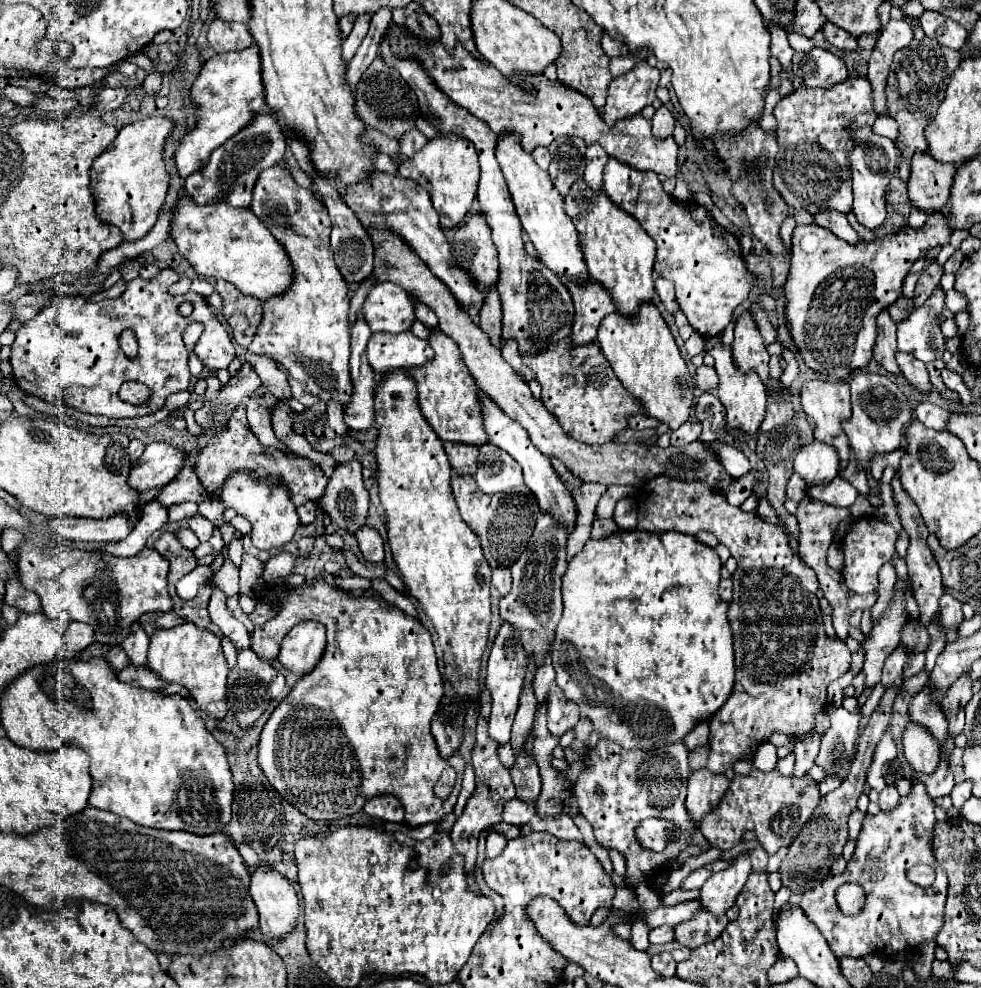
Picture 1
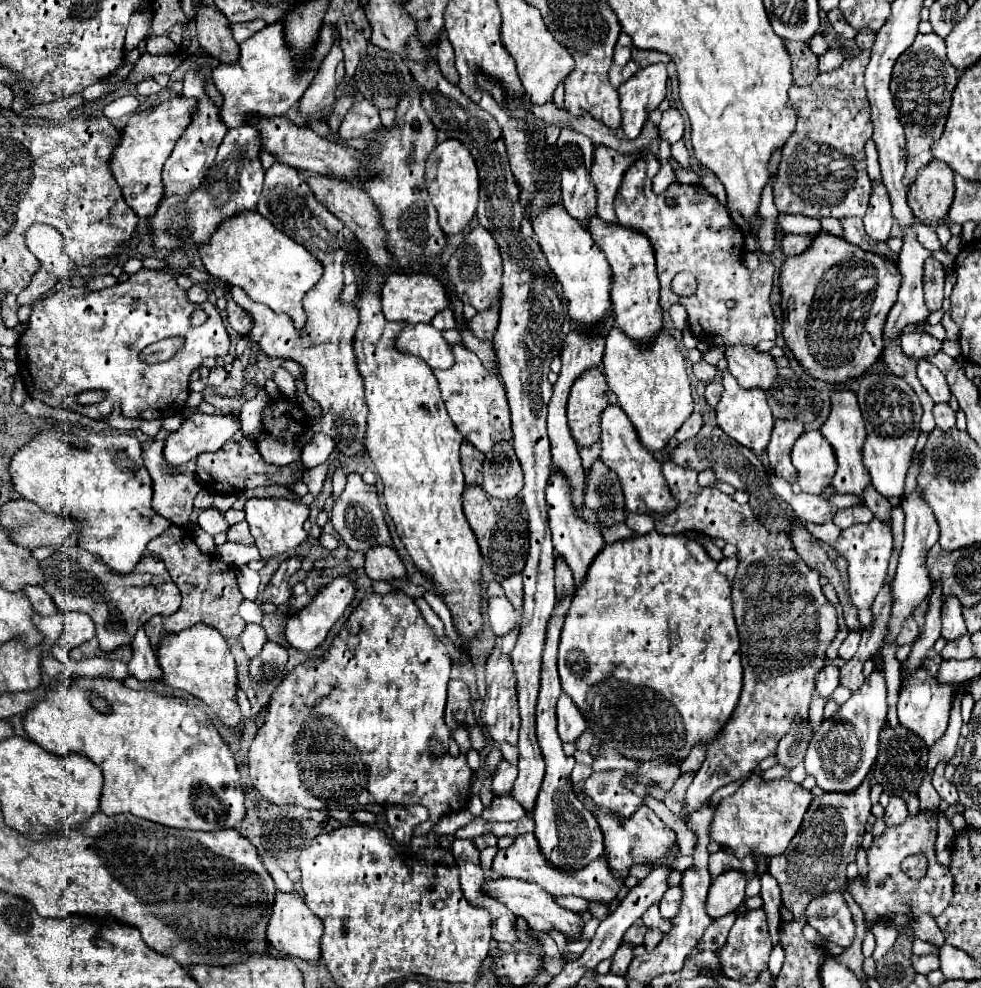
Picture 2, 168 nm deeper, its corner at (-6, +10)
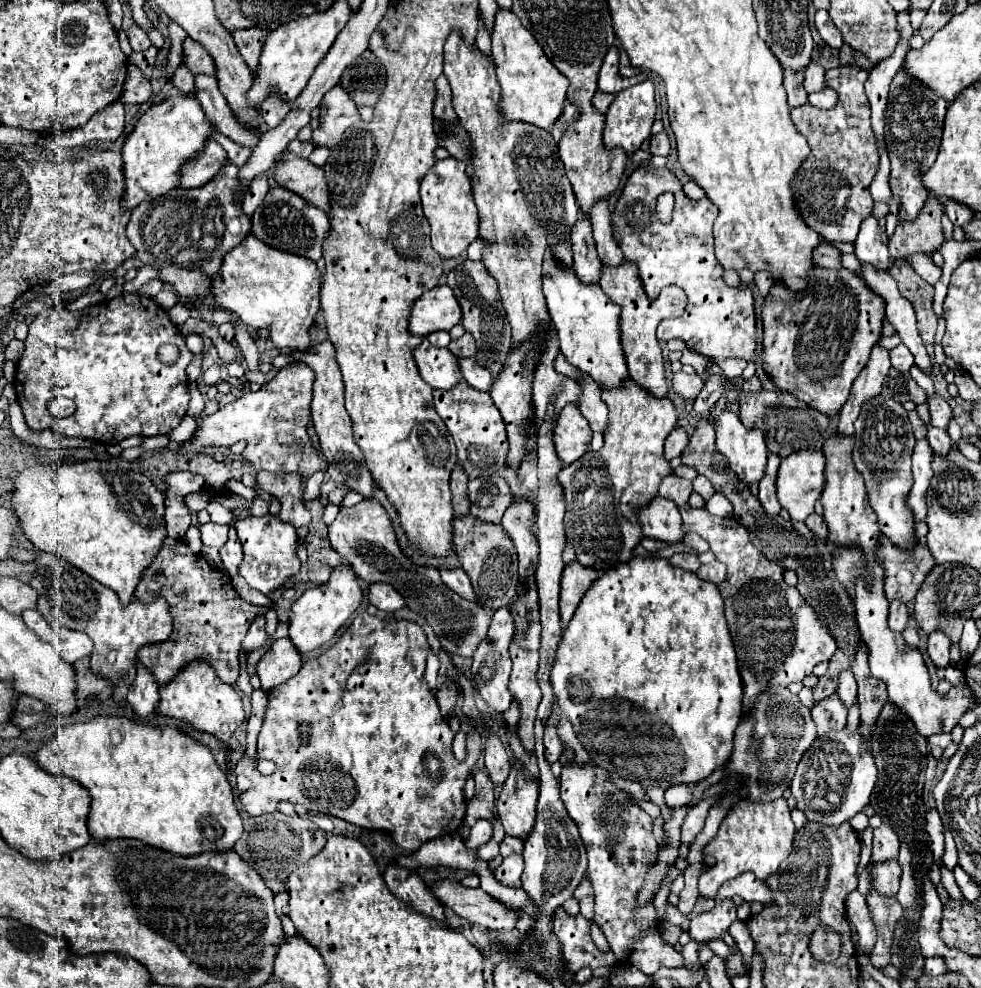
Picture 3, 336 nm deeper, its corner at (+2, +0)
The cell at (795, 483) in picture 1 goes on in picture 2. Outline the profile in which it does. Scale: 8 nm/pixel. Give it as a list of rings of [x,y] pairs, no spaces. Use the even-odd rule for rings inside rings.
[[[795,419],[793,421],[775,421],[773,433],[771,433],[771,443],[767,447],[769,469],[789,483],[795,483],[795,477],[797,477],[797,471],[789,459],[789,451],[793,447],[793,443],[803,435],[803,431],[805,431],[805,427]]]

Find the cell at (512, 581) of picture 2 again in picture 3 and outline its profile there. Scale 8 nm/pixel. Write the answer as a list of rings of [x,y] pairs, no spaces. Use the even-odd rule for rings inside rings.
[[[511,605],[499,607],[491,617],[487,637],[479,643],[479,647],[477,647],[475,655],[473,655],[473,667],[471,667],[473,685],[481,693],[481,697],[489,703],[489,707],[495,709],[497,713],[503,713],[509,707],[511,699],[513,699],[509,689],[507,689],[509,675],[511,675],[509,645],[511,645],[513,637],[515,637],[515,619],[513,619],[513,613],[511,613]]]

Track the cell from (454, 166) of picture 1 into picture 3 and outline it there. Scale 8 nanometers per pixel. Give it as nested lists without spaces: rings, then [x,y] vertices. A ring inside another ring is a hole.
[[[447,157],[443,161],[437,161],[421,179],[421,201],[425,217],[431,225],[431,245],[443,259],[463,255],[469,243],[479,235],[479,215],[473,201],[471,179],[467,177],[465,167],[465,163]]]

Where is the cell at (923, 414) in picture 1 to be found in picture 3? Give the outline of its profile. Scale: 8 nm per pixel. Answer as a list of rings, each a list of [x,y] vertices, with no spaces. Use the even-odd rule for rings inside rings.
[[[931,425],[927,431],[927,441],[929,441],[931,449],[939,455],[947,455],[947,451],[951,449],[951,439],[949,439],[949,433],[945,429]]]

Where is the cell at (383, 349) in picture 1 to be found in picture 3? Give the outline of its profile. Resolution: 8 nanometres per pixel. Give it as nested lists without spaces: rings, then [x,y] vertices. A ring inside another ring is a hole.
[[[427,337],[421,341],[419,347],[413,349],[413,357],[421,377],[433,389],[451,389],[461,379],[455,355],[451,355],[447,347],[433,347]]]

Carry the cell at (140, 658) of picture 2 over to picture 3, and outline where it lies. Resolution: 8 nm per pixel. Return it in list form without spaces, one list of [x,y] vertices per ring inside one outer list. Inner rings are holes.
[[[137,661],[137,677],[127,693],[127,701],[133,707],[133,711],[141,717],[151,717],[159,703],[159,685],[151,675],[151,671],[147,671],[147,667],[143,667],[143,663],[139,661]]]

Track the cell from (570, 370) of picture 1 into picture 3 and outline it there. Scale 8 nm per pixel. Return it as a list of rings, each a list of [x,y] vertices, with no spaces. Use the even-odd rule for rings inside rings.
[[[567,403],[561,409],[557,425],[553,429],[553,441],[561,463],[571,465],[583,453],[587,453],[591,437],[591,427],[587,419],[581,415],[579,407],[575,403]]]

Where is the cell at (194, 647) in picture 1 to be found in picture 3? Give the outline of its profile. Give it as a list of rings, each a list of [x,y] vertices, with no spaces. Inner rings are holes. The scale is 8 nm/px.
[[[203,657],[187,663],[171,681],[167,681],[165,685],[159,687],[159,693],[161,693],[161,701],[157,705],[157,711],[161,715],[185,719],[197,731],[211,733],[221,741],[229,741],[229,737],[235,733],[235,729],[239,729],[241,723],[245,721],[243,701],[241,701],[239,693],[231,685],[223,683],[217,677],[215,669]]]

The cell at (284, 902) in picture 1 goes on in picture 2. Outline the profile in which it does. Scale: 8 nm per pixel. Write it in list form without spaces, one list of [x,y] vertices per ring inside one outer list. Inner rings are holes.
[[[277,893],[275,907],[267,925],[267,939],[271,947],[289,957],[299,957],[309,963],[319,963],[321,959],[321,935],[323,935],[323,923],[319,917],[311,913],[311,909],[303,903],[303,899],[295,893]]]

